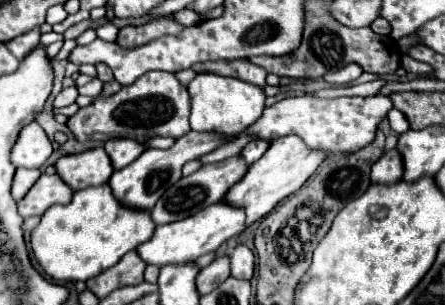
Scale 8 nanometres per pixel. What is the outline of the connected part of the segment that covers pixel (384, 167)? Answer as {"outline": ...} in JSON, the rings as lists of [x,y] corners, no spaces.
{"outline":[[[397,148],[383,152],[383,156],[371,168],[371,182],[393,184],[403,178],[403,158]]]}

